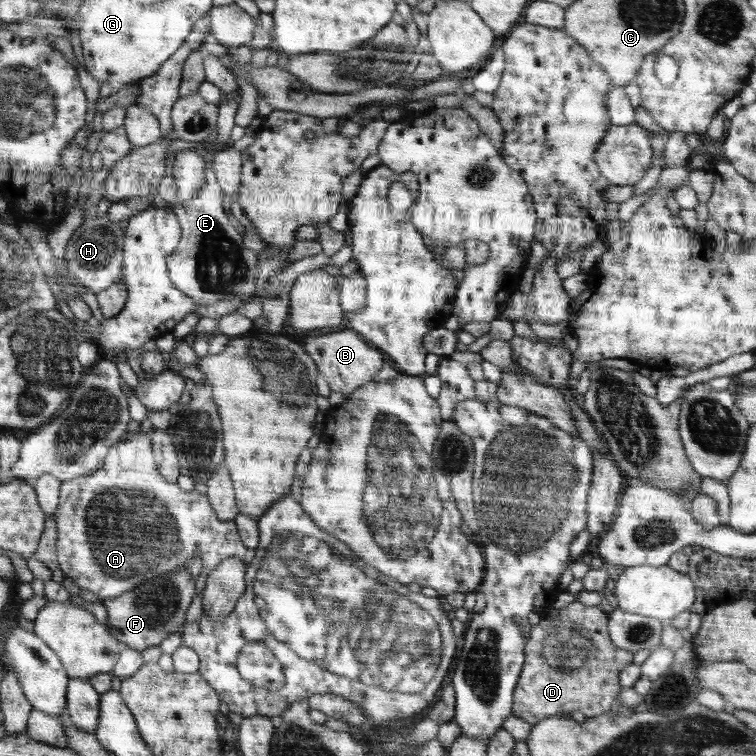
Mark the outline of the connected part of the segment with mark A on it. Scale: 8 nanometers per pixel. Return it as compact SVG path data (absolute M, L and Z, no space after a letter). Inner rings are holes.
M152 432L125 435L109 450L102 469L62 482L61 506L54 518L58 529L57 556L62 572L78 588L96 594L100 600L112 600L143 582L188 569L194 556L200 558L202 571L210 575L226 558L238 557L248 564L252 555L250 548L242 542L237 522L234 519L222 522L208 496L196 490L185 492L177 483L166 481L158 473Z

